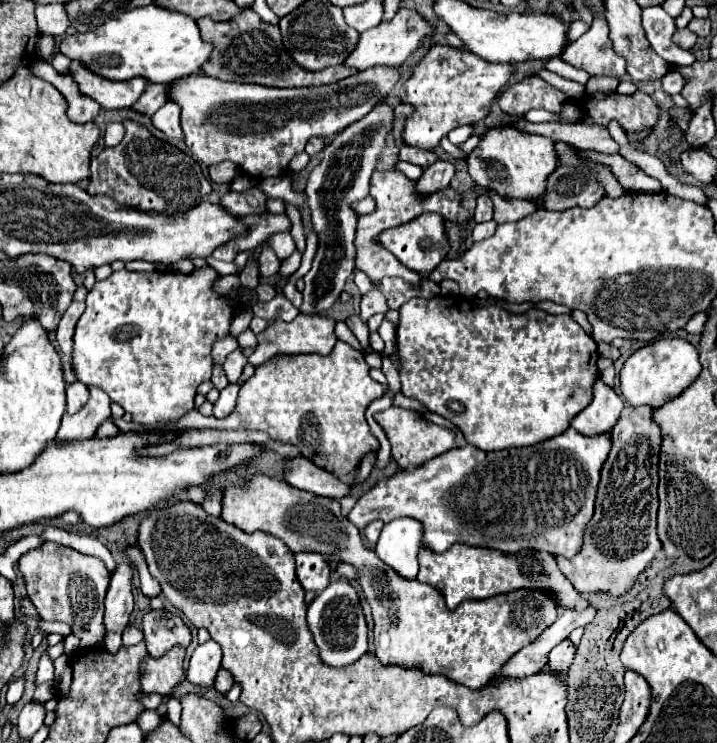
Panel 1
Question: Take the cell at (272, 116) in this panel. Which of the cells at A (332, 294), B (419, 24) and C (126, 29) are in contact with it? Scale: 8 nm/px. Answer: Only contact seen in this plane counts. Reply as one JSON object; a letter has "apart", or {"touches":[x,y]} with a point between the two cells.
{"A":{"touches":[356,121]},"B":{"touches":[376,65]},"C":{"touches":[183,77]}}

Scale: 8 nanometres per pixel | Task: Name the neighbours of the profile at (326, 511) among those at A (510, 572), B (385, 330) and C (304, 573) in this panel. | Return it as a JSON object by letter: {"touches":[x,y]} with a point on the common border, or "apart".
{"A":{"touches":[489,597]},"B":"apart","C":{"touches":[309,550]}}

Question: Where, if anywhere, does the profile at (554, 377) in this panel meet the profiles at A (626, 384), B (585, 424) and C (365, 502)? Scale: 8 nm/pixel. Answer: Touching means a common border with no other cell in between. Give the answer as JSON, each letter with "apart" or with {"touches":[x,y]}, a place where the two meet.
{"A":"apart","B":{"touches":[587,405]},"C":{"touches":[514,446]}}

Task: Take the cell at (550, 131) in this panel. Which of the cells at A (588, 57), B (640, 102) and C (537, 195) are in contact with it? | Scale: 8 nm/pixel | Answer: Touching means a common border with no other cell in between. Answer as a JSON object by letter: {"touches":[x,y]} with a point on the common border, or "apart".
{"A":"apart","B":{"touches":[592,124]},"C":{"touches":[532,133]}}

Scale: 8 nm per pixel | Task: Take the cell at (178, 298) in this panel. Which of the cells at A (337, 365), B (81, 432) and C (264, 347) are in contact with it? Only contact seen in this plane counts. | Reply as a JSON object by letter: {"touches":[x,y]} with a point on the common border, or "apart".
{"A":{"touches":[163,421]},"B":{"touches":[101,390]},"C":"apart"}

